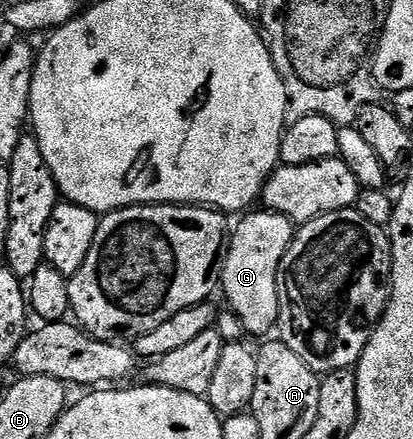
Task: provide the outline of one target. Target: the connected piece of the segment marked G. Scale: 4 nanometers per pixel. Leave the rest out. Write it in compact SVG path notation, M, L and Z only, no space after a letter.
M265 209L239 219L228 240L220 291L226 294L225 306L240 317L247 336L266 335L278 325L278 270L296 227L288 216Z

